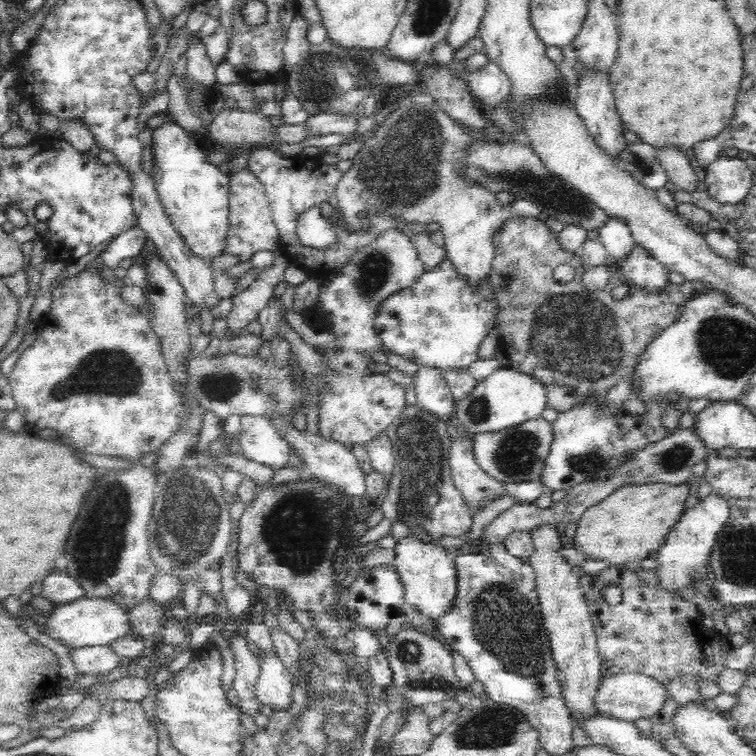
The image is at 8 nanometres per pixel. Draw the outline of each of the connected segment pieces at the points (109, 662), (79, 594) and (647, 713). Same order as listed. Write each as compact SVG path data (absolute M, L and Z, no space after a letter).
M88 646L70 649L76 668L86 676L107 675L114 668L120 668L122 658L108 646Z
M52 572L42 580L42 594L46 600L62 606L82 598L86 590L80 586L80 583L66 572Z
M618 673L601 680L596 694L596 707L603 716L634 722L640 718L652 718L660 714L664 704L670 700L670 691L664 683L642 673Z

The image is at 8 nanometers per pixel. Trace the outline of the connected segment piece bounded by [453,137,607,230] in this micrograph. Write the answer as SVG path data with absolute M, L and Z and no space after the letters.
M472 138L472 142L466 142L464 148L458 149L459 155L455 160L453 174L459 182L471 184L490 194L507 192L514 196L515 200L528 200L542 207L550 218L560 220L562 224L569 222L580 223L585 229L598 229L604 222L606 213L598 208L598 205L586 198L578 189L564 182L552 172L548 171L542 159L535 150L524 147L519 143L501 142L492 144L482 142L480 138Z

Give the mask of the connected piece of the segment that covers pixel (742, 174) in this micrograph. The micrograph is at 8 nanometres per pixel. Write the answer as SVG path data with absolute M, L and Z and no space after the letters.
M719 156L700 173L709 196L720 204L736 204L744 200L753 185L752 175L745 156Z

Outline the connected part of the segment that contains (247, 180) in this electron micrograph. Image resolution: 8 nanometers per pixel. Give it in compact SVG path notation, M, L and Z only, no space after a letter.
M244 169L230 178L228 240L224 252L236 254L240 260L250 259L258 250L279 250L278 233L271 214L264 187L256 180L254 174Z

